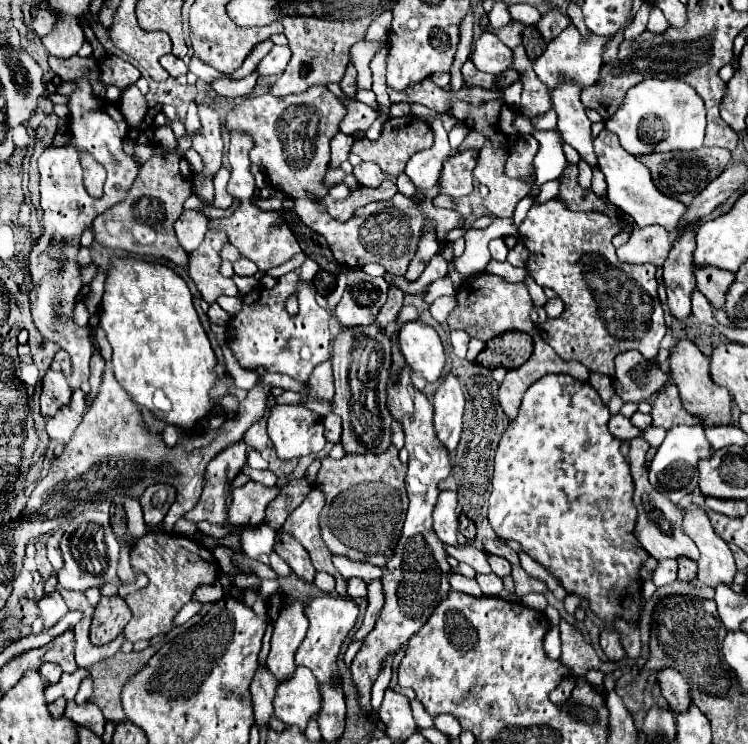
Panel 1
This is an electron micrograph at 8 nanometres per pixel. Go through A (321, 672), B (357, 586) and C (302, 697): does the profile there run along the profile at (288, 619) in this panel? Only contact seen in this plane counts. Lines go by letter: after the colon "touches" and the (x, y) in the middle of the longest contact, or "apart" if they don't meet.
A: touches (306, 618)
B: apart
C: touches (290, 677)

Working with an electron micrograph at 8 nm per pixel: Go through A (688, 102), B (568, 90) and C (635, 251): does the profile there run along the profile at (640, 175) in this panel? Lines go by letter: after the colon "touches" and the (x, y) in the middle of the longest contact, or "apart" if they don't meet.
A: touches (620, 143)
B: touches (595, 154)
C: touches (656, 224)

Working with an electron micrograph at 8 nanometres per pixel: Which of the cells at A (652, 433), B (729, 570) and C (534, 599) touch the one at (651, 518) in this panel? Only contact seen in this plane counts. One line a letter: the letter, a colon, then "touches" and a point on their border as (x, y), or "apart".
A: touches (646, 441)
B: touches (689, 536)
C: apart

